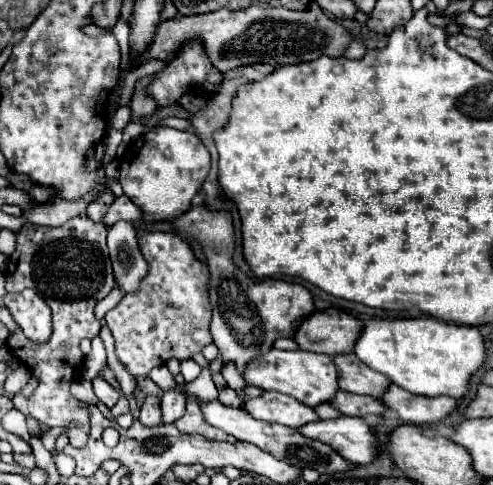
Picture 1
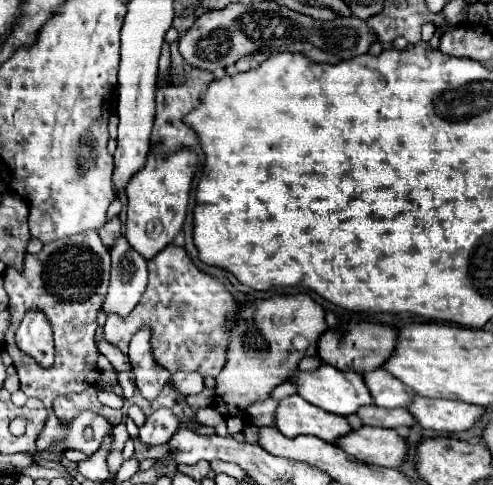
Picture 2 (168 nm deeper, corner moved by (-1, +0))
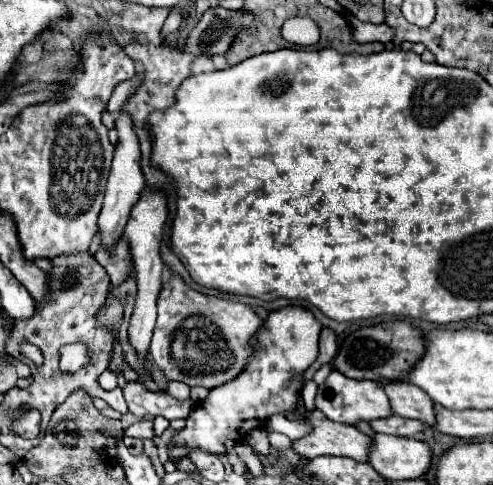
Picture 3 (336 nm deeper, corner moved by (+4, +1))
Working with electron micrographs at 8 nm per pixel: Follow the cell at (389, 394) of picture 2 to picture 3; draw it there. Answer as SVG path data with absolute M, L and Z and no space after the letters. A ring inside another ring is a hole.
M385 383L385 393L389 395L391 409L399 417L417 419L427 425L435 425L435 411L433 401L421 389L415 389L411 383Z

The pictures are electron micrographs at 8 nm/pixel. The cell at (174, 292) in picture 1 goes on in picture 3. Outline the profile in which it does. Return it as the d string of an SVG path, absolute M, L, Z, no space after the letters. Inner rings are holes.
M177 275L163 285L159 293L159 315L153 329L153 359L169 381L181 381L189 387L215 389L233 381L255 355L251 339L263 327L261 317L243 303L219 297L207 297L189 289Z

